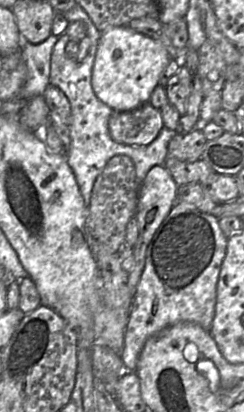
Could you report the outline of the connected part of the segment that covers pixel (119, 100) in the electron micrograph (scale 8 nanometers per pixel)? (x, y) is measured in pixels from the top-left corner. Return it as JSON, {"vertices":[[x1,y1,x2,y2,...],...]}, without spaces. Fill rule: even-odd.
{"vertices":[[128,26,101,33,92,71,92,87,97,98,112,110,132,111,149,103,171,57,162,44]]}

